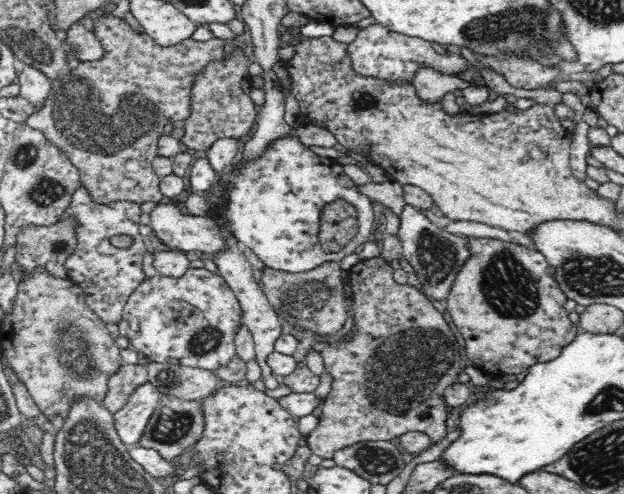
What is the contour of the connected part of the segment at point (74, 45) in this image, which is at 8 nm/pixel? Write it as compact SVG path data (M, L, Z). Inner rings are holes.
M81 20L67 28L65 39L65 56L67 61L77 59L81 62L97 60L103 55L101 42L93 35L92 31L83 26Z

